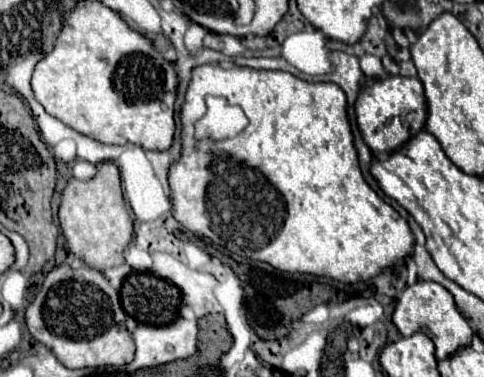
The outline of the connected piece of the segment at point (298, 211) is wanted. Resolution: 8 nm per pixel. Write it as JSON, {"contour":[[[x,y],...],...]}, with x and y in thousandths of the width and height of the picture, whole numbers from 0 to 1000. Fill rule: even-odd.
{"contour":[[[424,170],[424,175],[407,175],[399,186],[399,207],[395,207],[395,223],[390,223],[386,249],[382,249],[382,276],[374,286],[374,324],[378,324],[378,350],[374,350],[378,408],[374,408],[374,424],[353,440],[349,488],[353,488],[357,573],[399,621],[424,626],[436,642],[469,658],[481,674],[494,674],[494,679],[506,679],[519,690],[556,695],[572,716],[589,716],[601,727],[622,721],[622,727],[647,727],[647,732],[676,732],[676,737],[688,737],[688,743],[709,748],[709,753],[754,748],[754,743],[783,732],[791,721],[808,721],[812,732],[824,732],[820,695],[837,690],[853,674],[857,631],[853,631],[853,615],[845,610],[841,584],[829,578],[812,557],[812,546],[804,546],[750,472],[742,419],[738,419],[738,398],[729,382],[729,350],[725,350],[721,302],[717,302],[717,260],[713,260],[713,244],[696,223],[643,223],[643,218],[630,218],[630,212],[597,196],[597,191],[523,186],[523,180],[498,180],[498,175],[457,180],[448,170]],[[424,255],[457,255],[473,271],[481,265],[477,276],[494,276],[502,286],[506,308],[514,313],[514,329],[486,366],[473,366],[473,371],[457,371],[457,377],[436,371],[436,366],[407,371],[403,366],[403,324],[424,297]]]}

